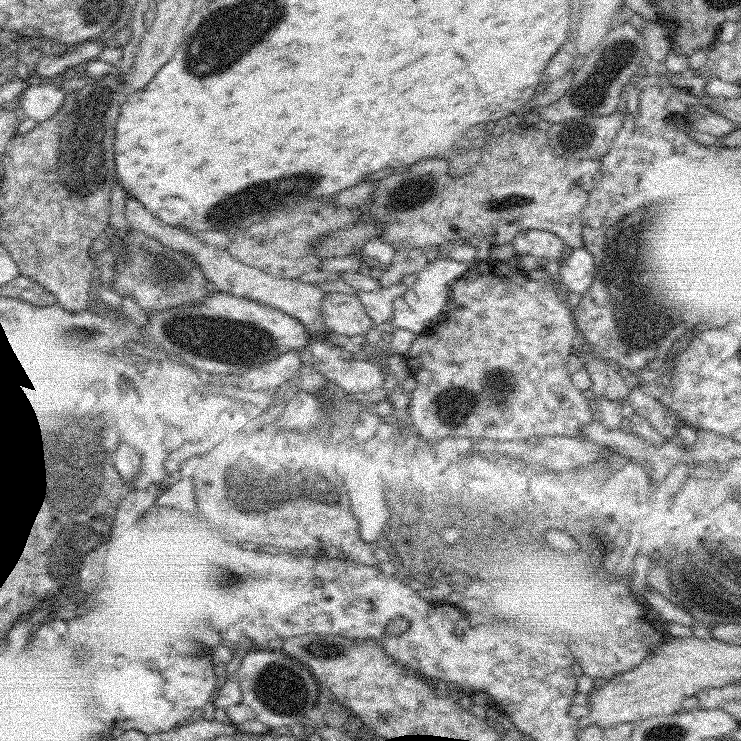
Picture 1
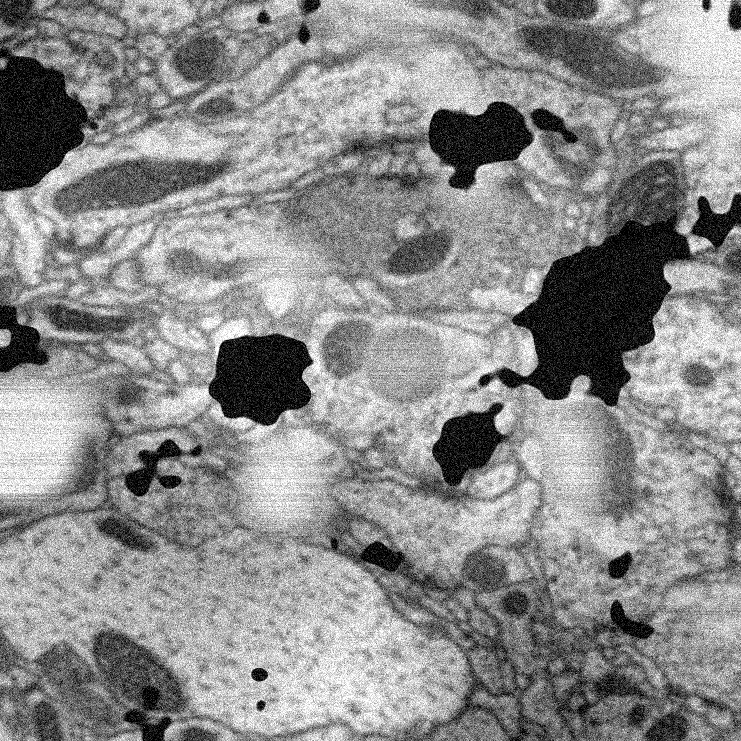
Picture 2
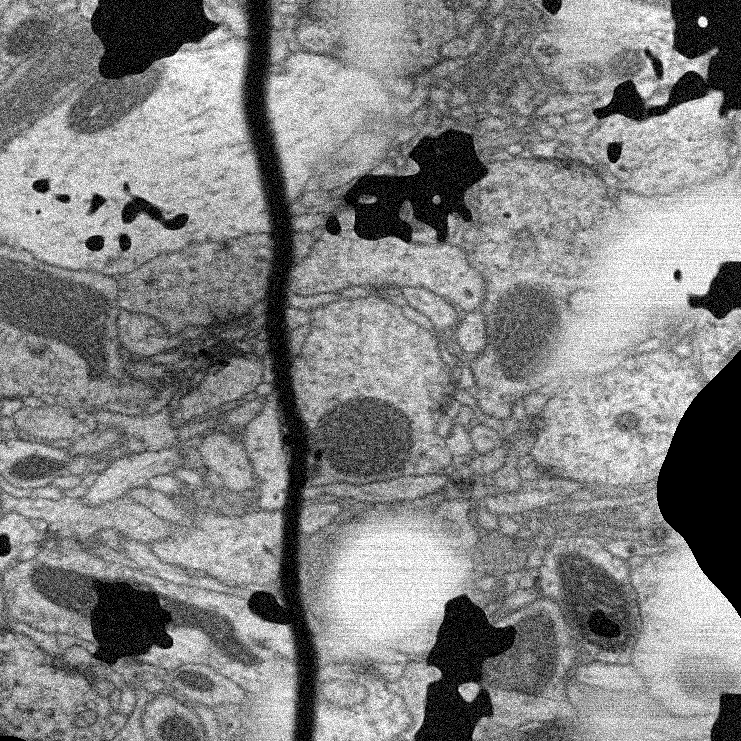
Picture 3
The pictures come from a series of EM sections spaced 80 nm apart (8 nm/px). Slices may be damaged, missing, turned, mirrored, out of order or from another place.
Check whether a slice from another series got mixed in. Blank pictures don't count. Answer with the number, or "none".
none

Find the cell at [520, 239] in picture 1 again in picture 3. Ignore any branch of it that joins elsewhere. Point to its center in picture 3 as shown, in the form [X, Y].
[434, 307]

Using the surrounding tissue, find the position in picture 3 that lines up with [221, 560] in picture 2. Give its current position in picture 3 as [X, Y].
[205, 205]

